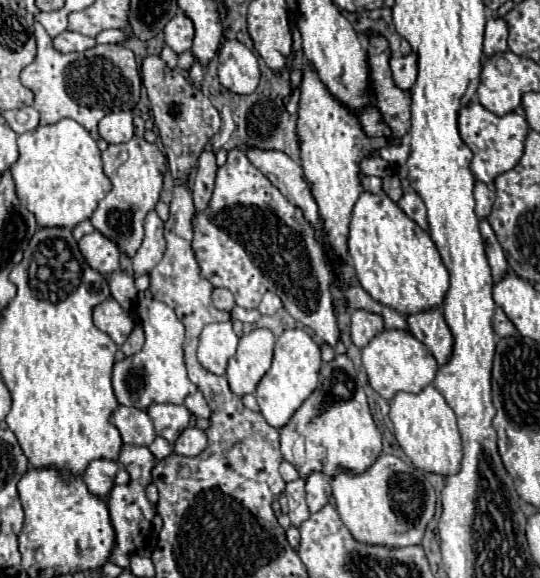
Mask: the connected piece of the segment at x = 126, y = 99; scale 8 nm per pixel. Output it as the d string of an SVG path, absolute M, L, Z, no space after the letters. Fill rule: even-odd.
M34 22L34 36L38 42L38 54L30 66L20 74L20 80L26 88L34 92L34 108L40 112L40 124L54 124L62 118L72 118L82 124L94 140L100 140L98 122L118 110L132 110L140 98L140 76L138 64L132 50L122 44L98 44L84 52L62 54L52 46L50 34L44 26ZM116 68L116 84L114 84Z

